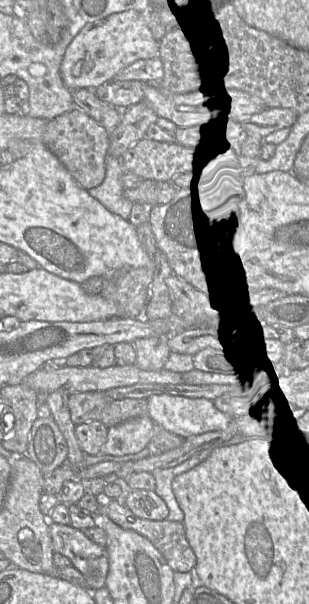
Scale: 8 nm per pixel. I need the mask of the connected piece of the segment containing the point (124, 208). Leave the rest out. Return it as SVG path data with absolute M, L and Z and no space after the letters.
M112 155L106 156L106 175L103 182L88 193L110 212L129 220L133 202L124 197L122 176L126 172L122 160Z

